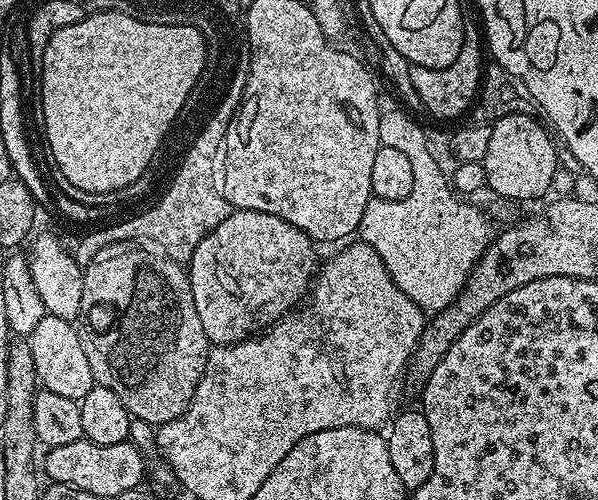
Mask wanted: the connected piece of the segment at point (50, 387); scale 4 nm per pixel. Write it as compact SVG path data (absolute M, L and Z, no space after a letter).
M46 315L41 318L33 333L27 337L31 347L31 359L35 359L35 371L40 388L46 393L63 395L63 399L81 402L94 387L91 363L87 363L87 351L83 351L82 334L72 320Z

